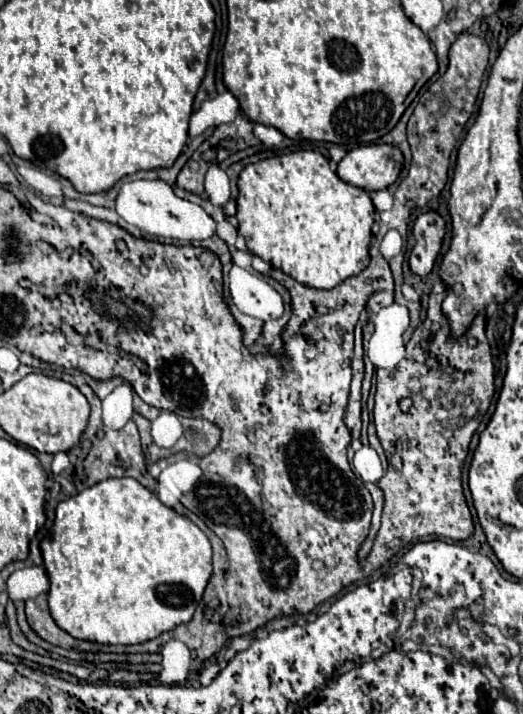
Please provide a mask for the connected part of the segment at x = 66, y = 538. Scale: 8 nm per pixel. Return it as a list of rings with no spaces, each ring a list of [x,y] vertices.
[[[106,479],[64,499],[56,507],[56,521],[48,539],[40,543],[50,579],[48,603],[52,619],[74,639],[102,645],[136,645],[188,623],[212,575],[212,547],[208,537],[184,515],[158,501],[136,479]]]

